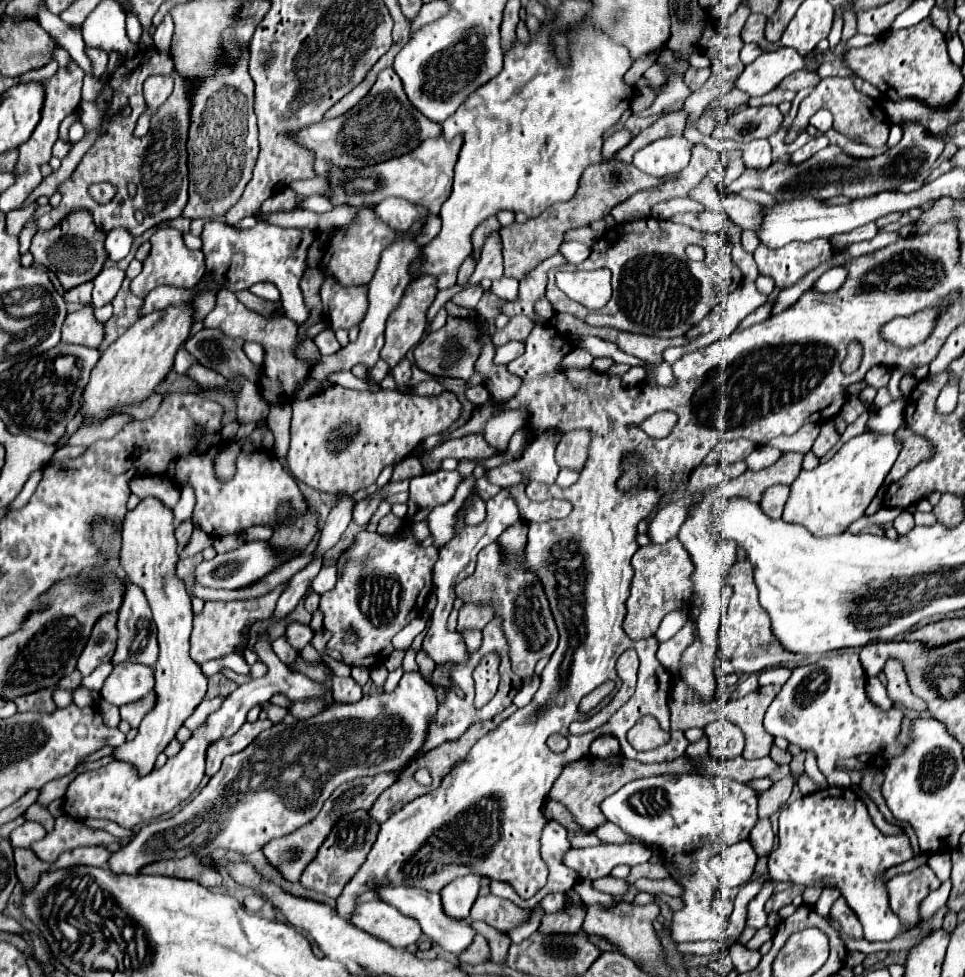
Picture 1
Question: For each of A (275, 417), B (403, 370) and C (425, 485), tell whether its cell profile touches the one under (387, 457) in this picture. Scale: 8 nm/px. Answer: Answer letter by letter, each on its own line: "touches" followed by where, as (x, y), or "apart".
A: touches (289, 429)
B: touches (402, 390)
C: apart

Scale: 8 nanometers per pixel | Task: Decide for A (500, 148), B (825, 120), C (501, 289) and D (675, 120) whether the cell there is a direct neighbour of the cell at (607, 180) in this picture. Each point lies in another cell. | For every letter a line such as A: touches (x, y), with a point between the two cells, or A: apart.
A: touches (573, 195)
B: apart
C: touches (511, 277)
D: touches (621, 162)

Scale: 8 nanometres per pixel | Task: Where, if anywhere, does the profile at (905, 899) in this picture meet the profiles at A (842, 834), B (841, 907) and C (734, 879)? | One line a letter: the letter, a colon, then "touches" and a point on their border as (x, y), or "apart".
A: touches (891, 907)
B: apart
C: apart

